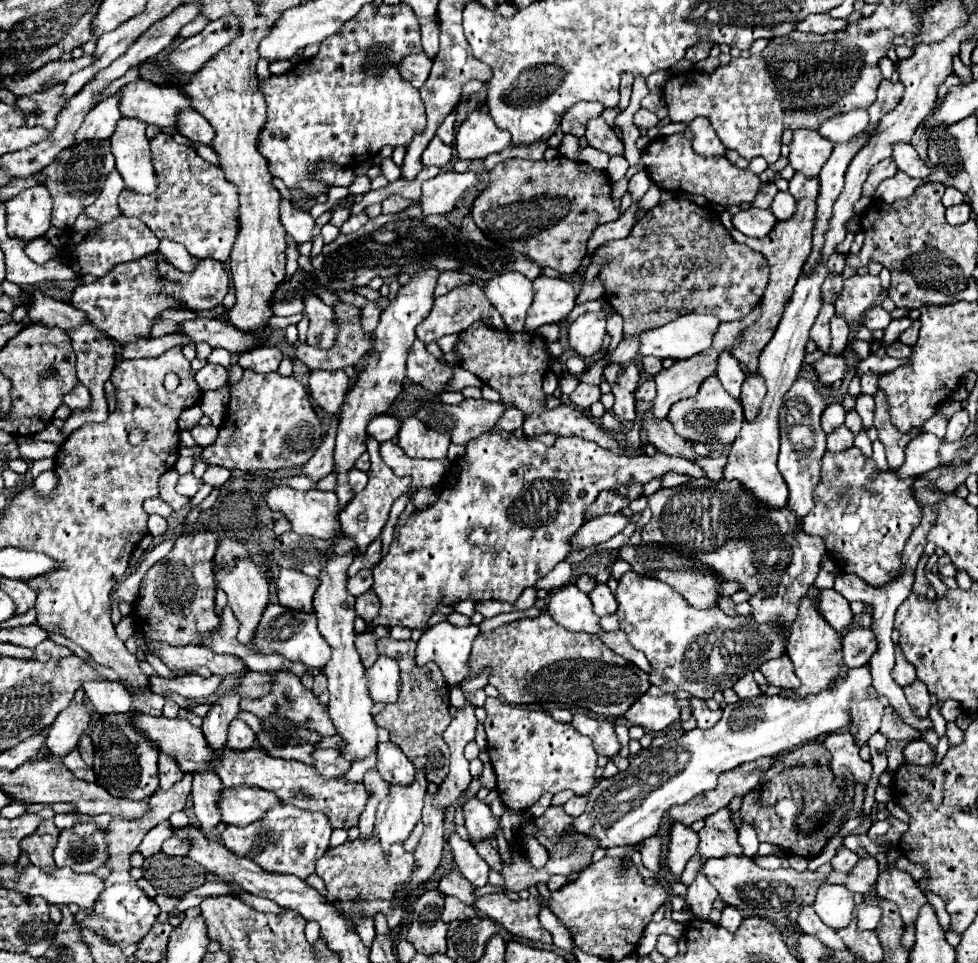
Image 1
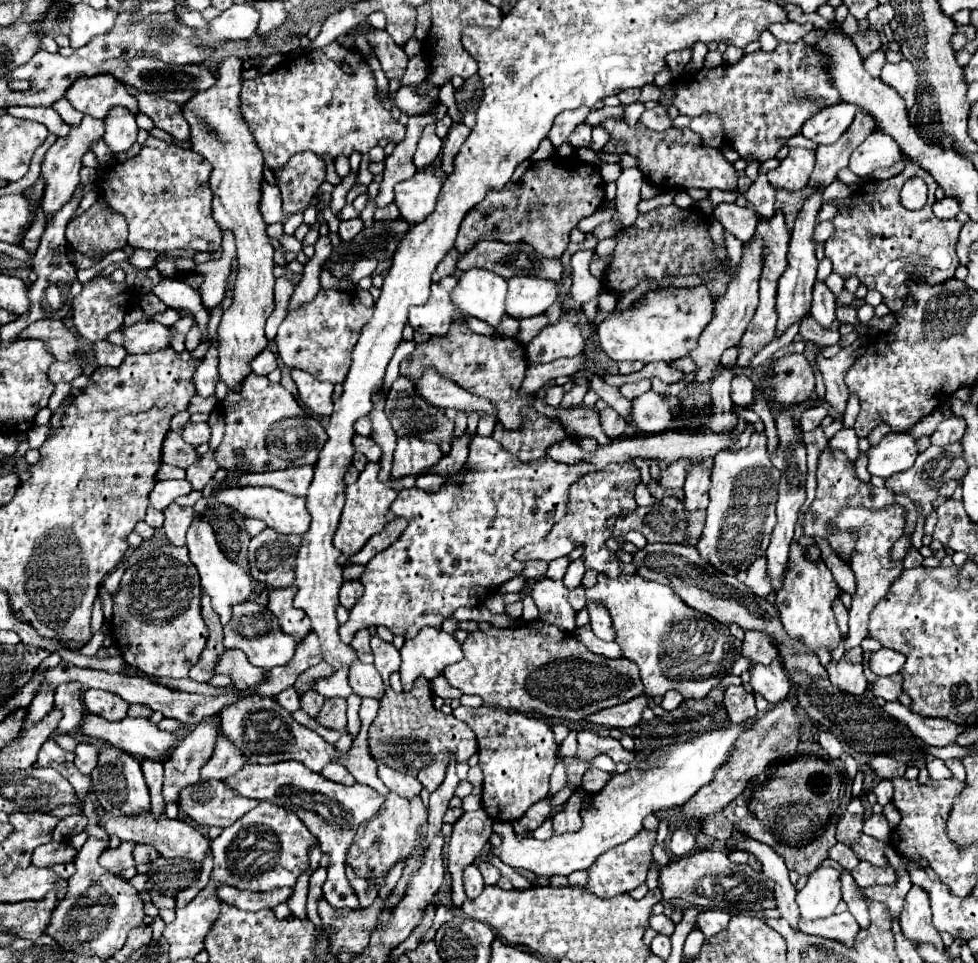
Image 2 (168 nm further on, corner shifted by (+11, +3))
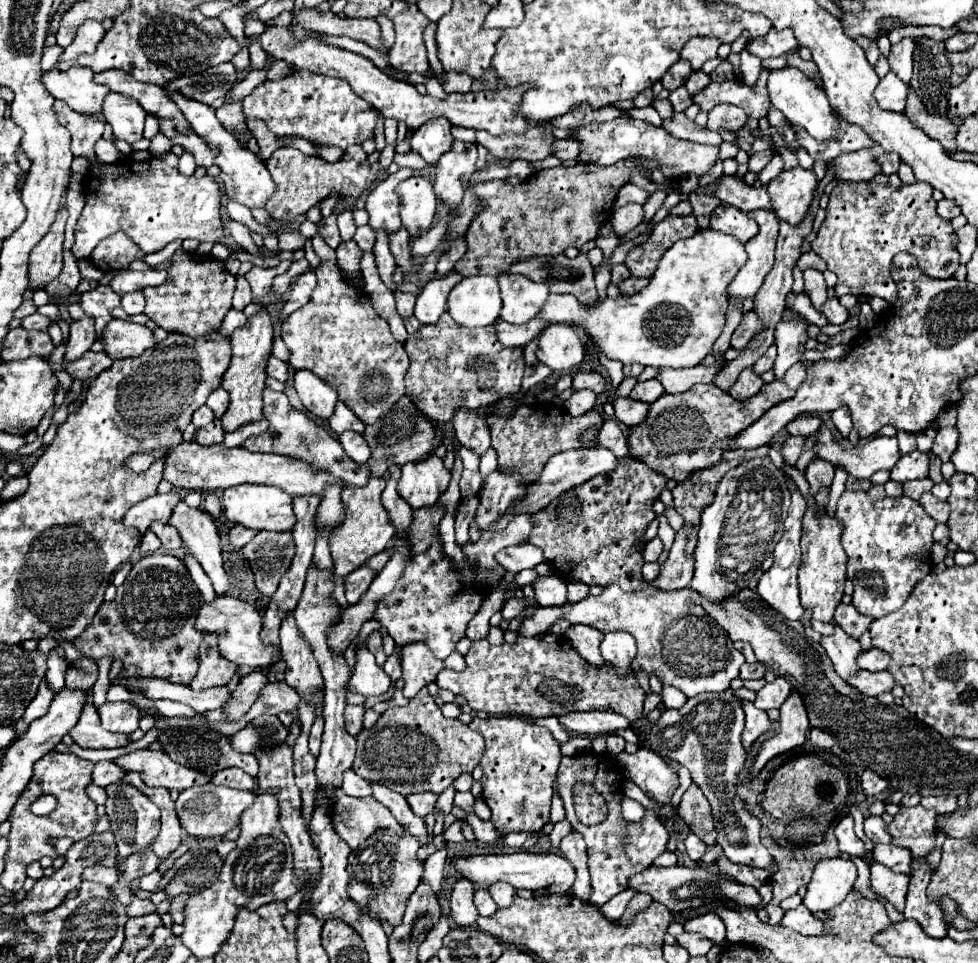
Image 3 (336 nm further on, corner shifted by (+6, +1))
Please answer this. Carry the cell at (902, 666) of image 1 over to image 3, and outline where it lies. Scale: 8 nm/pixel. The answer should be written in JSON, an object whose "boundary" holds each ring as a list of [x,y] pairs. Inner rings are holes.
{"boundary":[[[869,649],[859,655],[857,665],[865,671],[887,671],[887,667],[891,665],[891,657],[879,649]]]}

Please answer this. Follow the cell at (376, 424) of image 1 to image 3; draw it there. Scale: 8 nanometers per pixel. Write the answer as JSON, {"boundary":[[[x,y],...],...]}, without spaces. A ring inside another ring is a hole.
{"boundary":[[[337,401],[333,415],[329,417],[329,425],[337,435],[343,431],[355,431],[355,433],[365,431],[365,425],[357,419],[357,415],[343,401]]]}

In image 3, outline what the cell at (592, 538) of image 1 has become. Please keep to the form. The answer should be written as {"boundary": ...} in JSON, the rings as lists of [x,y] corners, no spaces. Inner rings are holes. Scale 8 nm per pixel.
{"boundary":[[[531,543],[507,547],[507,549],[499,551],[499,555],[497,555],[497,563],[505,571],[511,571],[511,573],[519,573],[523,569],[533,569],[543,561],[545,561],[543,551]]]}

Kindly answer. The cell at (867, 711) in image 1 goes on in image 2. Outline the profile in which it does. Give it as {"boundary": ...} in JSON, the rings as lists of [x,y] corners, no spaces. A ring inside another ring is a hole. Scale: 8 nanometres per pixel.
{"boundary":[[[860,647],[846,651],[840,661],[830,659],[830,663],[826,665],[830,681],[834,685],[838,685],[840,689],[844,689],[846,693],[862,695],[866,691],[866,685],[868,685],[864,671],[862,671],[864,669],[862,661],[864,661],[864,653]]]}

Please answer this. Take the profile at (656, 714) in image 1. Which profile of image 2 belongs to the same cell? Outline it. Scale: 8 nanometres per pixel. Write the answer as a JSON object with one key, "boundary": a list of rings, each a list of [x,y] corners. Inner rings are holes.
{"boundary":[[[646,695],[634,697],[628,703],[610,707],[610,709],[602,709],[600,713],[592,713],[586,717],[588,723],[600,725],[600,727],[618,727],[618,729],[628,729],[634,727],[642,721],[642,709],[646,707]]]}

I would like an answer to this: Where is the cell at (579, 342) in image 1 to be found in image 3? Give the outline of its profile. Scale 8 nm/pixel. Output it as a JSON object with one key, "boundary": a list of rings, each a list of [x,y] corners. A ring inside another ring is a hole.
{"boundary":[[[551,323],[541,339],[537,349],[537,359],[549,365],[553,371],[561,373],[577,367],[585,357],[585,347],[575,335],[575,329],[567,323]]]}

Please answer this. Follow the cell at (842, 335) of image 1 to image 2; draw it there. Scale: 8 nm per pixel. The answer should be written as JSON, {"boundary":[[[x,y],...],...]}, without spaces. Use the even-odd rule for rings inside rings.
{"boundary":[[[816,281],[814,285],[814,301],[810,315],[826,329],[834,319],[836,319],[836,297],[834,293],[826,287],[824,281]]]}

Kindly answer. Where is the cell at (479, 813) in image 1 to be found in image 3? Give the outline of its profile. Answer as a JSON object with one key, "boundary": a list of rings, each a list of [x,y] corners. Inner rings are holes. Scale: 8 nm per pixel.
{"boundary":[[[459,877],[451,893],[451,915],[455,925],[473,927],[477,919],[477,907],[473,905],[473,883]]]}

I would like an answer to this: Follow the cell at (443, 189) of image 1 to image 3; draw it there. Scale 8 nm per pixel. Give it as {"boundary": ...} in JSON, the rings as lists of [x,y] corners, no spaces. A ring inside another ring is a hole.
{"boundary":[[[409,177],[397,187],[401,203],[401,221],[411,237],[423,235],[433,225],[437,197],[433,183],[423,177]]]}

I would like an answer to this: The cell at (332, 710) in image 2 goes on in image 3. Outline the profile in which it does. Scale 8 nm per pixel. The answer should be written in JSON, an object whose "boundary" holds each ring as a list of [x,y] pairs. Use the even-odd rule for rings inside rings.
{"boundary":[[[347,705],[345,707],[345,727],[347,727],[347,733],[349,735],[357,735],[361,731],[361,725],[363,725],[363,705]]]}

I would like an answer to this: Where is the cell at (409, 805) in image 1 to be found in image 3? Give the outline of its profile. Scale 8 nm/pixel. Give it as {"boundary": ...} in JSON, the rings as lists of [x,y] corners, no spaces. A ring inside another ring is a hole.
{"boundary":[[[391,829],[375,831],[371,839],[363,841],[363,847],[359,847],[349,861],[347,871],[351,877],[349,883],[349,895],[353,901],[357,901],[363,907],[369,907],[371,917],[377,917],[379,921],[387,919],[393,927],[397,927],[403,919],[407,899],[417,889],[423,877],[423,863],[417,859],[417,849],[421,847],[419,839],[411,835],[407,829],[403,829],[403,835],[397,835]]]}

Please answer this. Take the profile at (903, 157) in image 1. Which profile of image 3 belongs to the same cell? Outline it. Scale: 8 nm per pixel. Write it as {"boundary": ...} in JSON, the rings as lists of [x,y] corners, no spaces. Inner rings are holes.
{"boundary":[[[871,149],[839,155],[837,159],[829,161],[829,165],[835,167],[835,179],[843,179],[843,181],[851,181],[851,183],[869,181],[881,171],[881,165],[873,157]]]}

